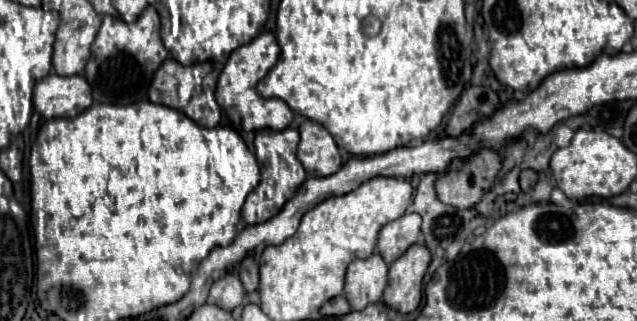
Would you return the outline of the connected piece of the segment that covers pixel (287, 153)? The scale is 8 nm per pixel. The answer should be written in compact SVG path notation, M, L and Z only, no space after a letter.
M284 128L284 130L260 130L256 132L256 158L258 158L258 166L260 166L260 174L262 174L262 183L247 196L244 208L242 208L242 220L247 225L258 224L258 222L266 222L272 216L276 216L282 206L294 196L294 192L302 186L302 182L306 180L306 170L302 166L302 162L296 158L296 150L298 150L298 142L300 142L300 134L294 128Z

